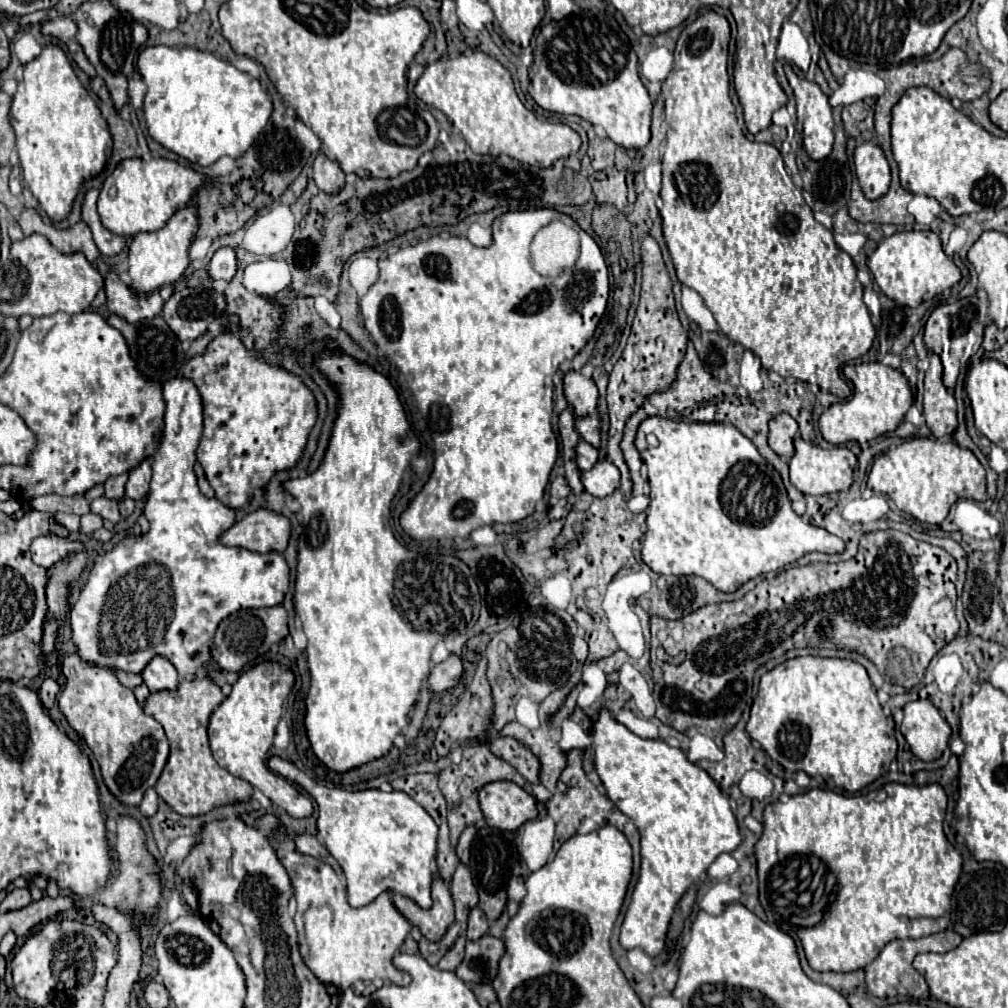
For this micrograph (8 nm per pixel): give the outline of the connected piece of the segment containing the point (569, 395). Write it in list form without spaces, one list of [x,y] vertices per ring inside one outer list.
[[[574,370],[568,372],[564,378],[564,394],[578,418],[584,418],[596,410],[598,388],[592,378],[586,378]]]

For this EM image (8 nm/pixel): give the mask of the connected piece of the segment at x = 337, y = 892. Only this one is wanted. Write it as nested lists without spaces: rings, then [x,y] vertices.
[[[288,846],[276,848],[276,854],[294,886],[294,898],[298,902],[296,920],[302,916],[304,940],[308,946],[304,964],[322,984],[334,984],[346,990],[358,980],[372,982],[380,978],[398,986],[410,982],[408,974],[392,966],[392,956],[410,932],[410,922],[394,908],[388,892],[380,894],[366,908],[352,908],[346,902],[345,878],[343,874],[336,874],[330,864],[304,856]]]

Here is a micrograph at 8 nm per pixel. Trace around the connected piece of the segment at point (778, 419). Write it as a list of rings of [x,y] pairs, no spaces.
[[[778,414],[770,420],[770,436],[768,444],[770,448],[782,456],[782,458],[792,458],[794,456],[794,436],[798,434],[798,424],[790,414]]]

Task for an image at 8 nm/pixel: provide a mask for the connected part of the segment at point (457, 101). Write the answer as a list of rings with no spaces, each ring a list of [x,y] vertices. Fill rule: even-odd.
[[[484,52],[428,64],[414,92],[428,106],[442,110],[476,154],[508,154],[518,162],[550,168],[558,158],[576,154],[582,144],[578,132],[570,126],[540,122],[528,108],[524,108],[514,90],[510,72]]]

